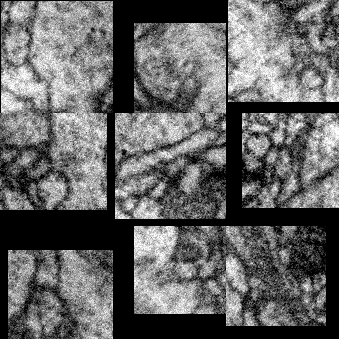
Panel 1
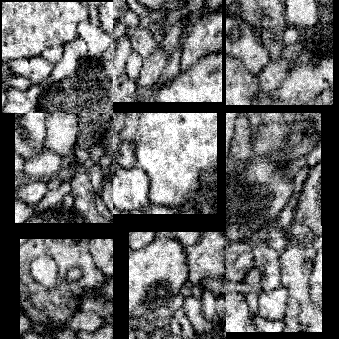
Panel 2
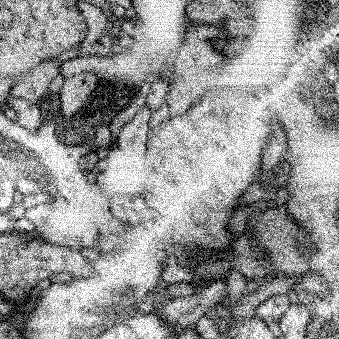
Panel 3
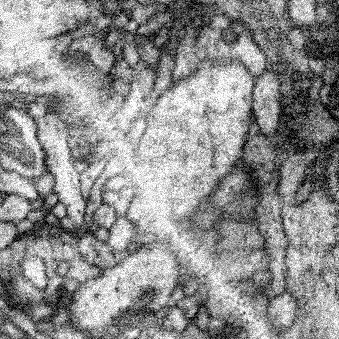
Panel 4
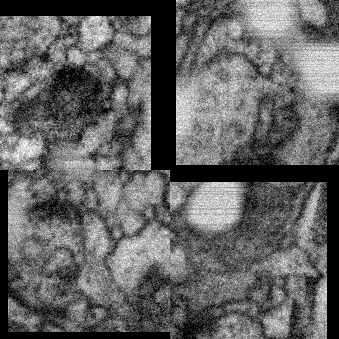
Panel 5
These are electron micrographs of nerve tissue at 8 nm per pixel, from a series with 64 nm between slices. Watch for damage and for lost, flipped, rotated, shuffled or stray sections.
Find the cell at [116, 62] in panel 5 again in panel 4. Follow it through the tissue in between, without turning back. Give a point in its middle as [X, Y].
[151, 56]

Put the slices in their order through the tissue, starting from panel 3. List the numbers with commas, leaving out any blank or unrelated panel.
3, 1, 4, 2, 5

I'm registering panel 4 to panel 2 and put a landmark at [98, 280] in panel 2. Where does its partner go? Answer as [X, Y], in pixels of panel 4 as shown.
[86, 278]

